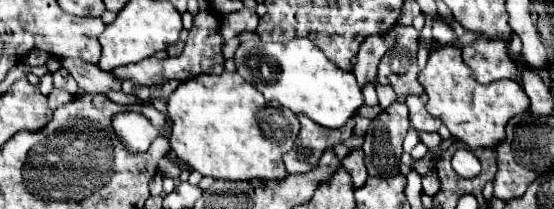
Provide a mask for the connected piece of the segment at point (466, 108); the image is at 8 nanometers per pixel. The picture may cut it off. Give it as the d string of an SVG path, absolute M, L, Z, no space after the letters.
M437 45L431 49L427 65L419 73L419 83L429 95L427 111L439 117L449 127L451 135L471 149L495 147L501 143L505 139L507 121L529 107L529 99L517 81L500 79L491 85L481 85L473 79L471 67L463 63L463 51L455 45Z

